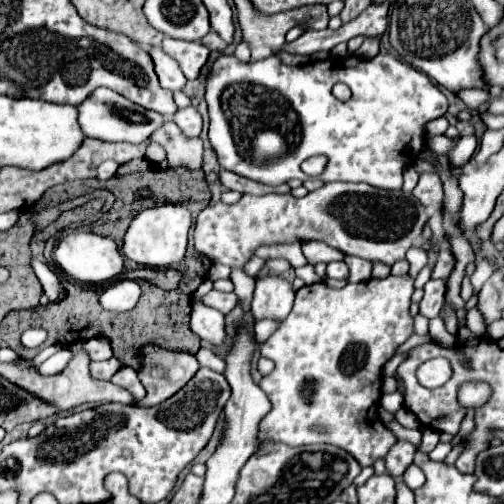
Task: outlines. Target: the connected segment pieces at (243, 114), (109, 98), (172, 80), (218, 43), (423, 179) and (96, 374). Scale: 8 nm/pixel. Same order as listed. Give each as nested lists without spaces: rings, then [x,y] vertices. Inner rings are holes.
[[[220,54],[218,60],[212,64],[210,68],[210,74],[206,78],[206,104],[208,104],[208,114],[210,114],[210,142],[214,146],[214,152],[218,156],[218,162],[222,168],[226,170],[232,170],[236,174],[242,174],[244,178],[250,178],[250,180],[256,180],[260,184],[268,184],[268,186],[278,186],[278,184],[286,184],[288,180],[292,178],[298,178],[298,180],[308,180],[308,176],[300,170],[300,164],[310,158],[310,156],[326,156],[328,158],[328,164],[326,164],[326,170],[318,176],[320,180],[324,182],[334,182],[334,180],[340,180],[340,182],[366,182],[374,188],[382,188],[382,190],[398,190],[402,188],[402,170],[406,166],[410,166],[426,148],[426,134],[424,134],[424,126],[434,120],[434,118],[440,118],[446,114],[448,110],[448,100],[446,96],[440,92],[440,88],[426,76],[422,74],[422,70],[416,70],[414,66],[406,64],[406,62],[400,62],[398,58],[394,58],[392,54],[378,54],[376,58],[370,58],[370,60],[364,60],[364,58],[358,58],[358,56],[346,56],[346,58],[326,58],[326,60],[316,60],[316,62],[308,62],[304,66],[288,66],[280,60],[280,56],[272,54],[268,58],[262,58],[262,60],[256,60],[256,62],[240,62],[234,54]],[[336,82],[344,82],[350,86],[352,90],[352,98],[348,102],[340,102],[332,96],[332,86]]]
[[[98,88],[88,100],[82,102],[82,106],[78,106],[78,122],[80,122],[82,130],[86,130],[88,138],[102,138],[108,142],[140,144],[140,142],[148,140],[164,124],[164,116],[122,98],[114,90]]]
[[[160,48],[150,50],[150,56],[154,58],[154,66],[156,66],[156,74],[160,78],[160,86],[168,88],[172,92],[182,90],[186,84],[186,78],[182,74],[178,62],[174,62],[174,58],[164,54],[164,50],[160,50]]]
[[[212,30],[210,34],[206,34],[206,38],[202,38],[200,42],[206,44],[210,50],[220,50],[220,52],[222,52],[222,50],[226,48],[226,42],[224,42],[218,34],[214,34],[214,30]]]
[[[422,174],[418,180],[418,186],[414,188],[414,196],[424,204],[424,206],[438,206],[444,200],[444,190],[442,190],[442,180],[438,174]]]
[[[110,358],[104,362],[90,362],[90,374],[96,380],[110,380],[122,362],[118,358]]]

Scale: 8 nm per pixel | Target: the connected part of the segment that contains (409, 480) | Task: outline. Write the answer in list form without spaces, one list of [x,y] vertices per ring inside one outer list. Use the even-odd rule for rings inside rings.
[[[411,464],[403,474],[403,480],[414,491],[425,483],[426,478],[423,471],[417,465]]]

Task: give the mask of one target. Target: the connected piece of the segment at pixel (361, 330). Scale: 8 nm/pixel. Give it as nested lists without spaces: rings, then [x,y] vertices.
[[[388,276],[382,280],[366,280],[348,284],[340,290],[324,282],[302,286],[296,292],[296,302],[282,326],[262,344],[262,356],[274,360],[276,368],[260,380],[262,390],[272,402],[270,412],[260,420],[256,450],[266,440],[288,446],[302,444],[332,444],[350,452],[360,466],[374,466],[378,458],[386,458],[398,438],[378,418],[382,398],[382,368],[414,334],[414,320],[410,316],[410,296],[414,280],[408,276]]]

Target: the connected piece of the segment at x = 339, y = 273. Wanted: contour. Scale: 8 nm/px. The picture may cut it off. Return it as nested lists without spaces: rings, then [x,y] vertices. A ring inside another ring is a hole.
[[[330,262],[326,274],[328,278],[348,278],[348,266],[346,262]]]

